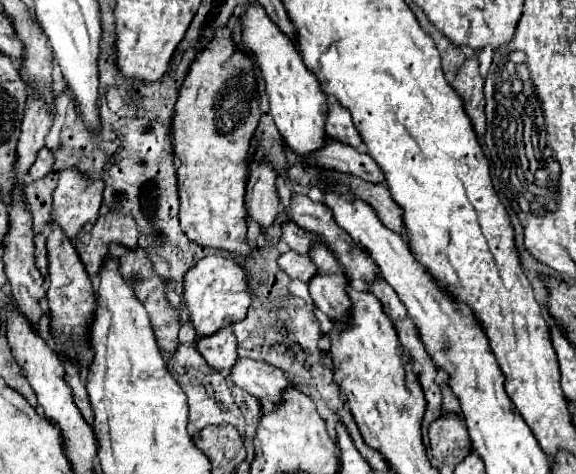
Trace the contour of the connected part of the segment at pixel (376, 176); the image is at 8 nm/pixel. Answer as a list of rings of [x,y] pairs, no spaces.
[[[326,136],[324,146],[310,156],[306,156],[310,164],[318,164],[322,168],[346,172],[352,176],[358,176],[368,182],[384,182],[384,174],[378,168],[378,164],[366,154],[356,150],[354,146],[342,144],[338,140],[332,140]]]

